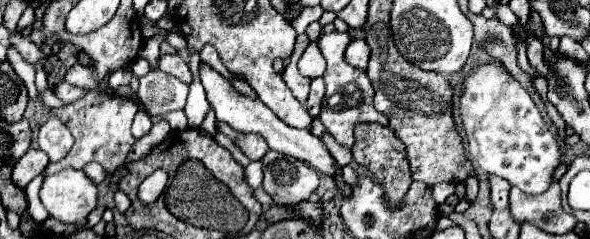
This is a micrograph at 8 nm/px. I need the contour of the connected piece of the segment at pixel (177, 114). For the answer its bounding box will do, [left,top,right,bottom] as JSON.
[153,110,188,131]

